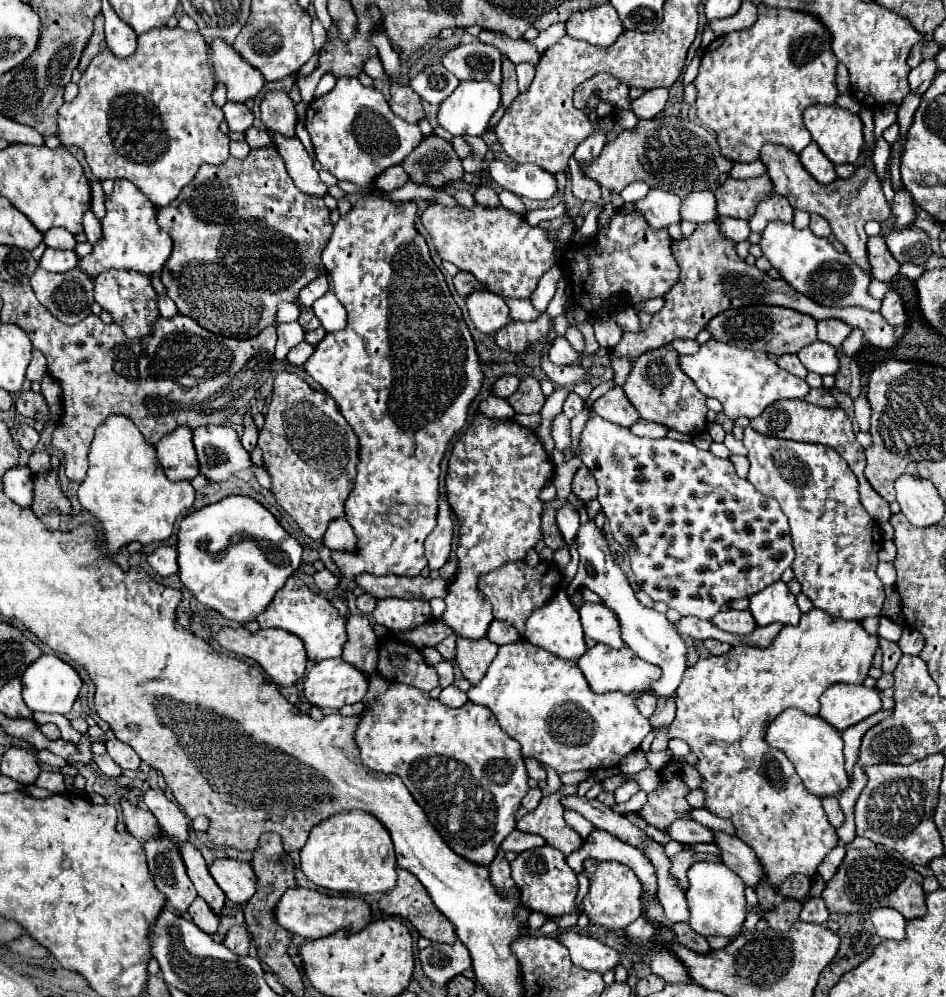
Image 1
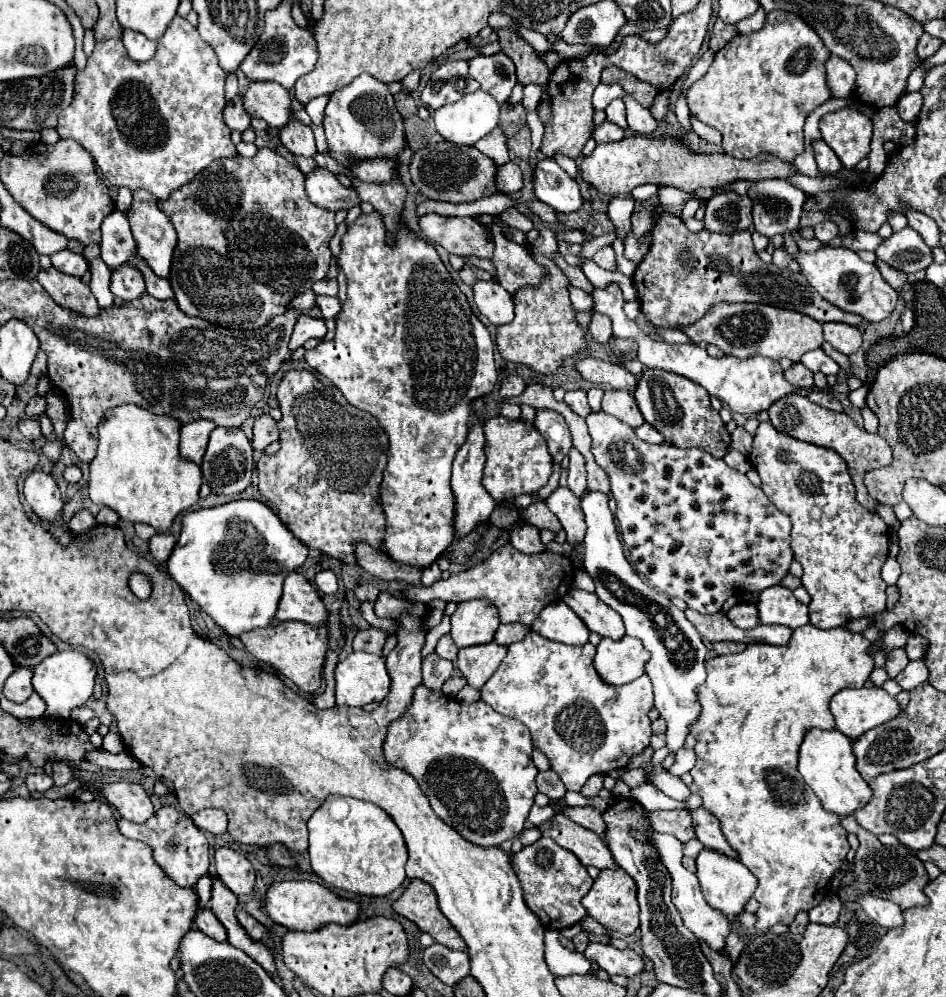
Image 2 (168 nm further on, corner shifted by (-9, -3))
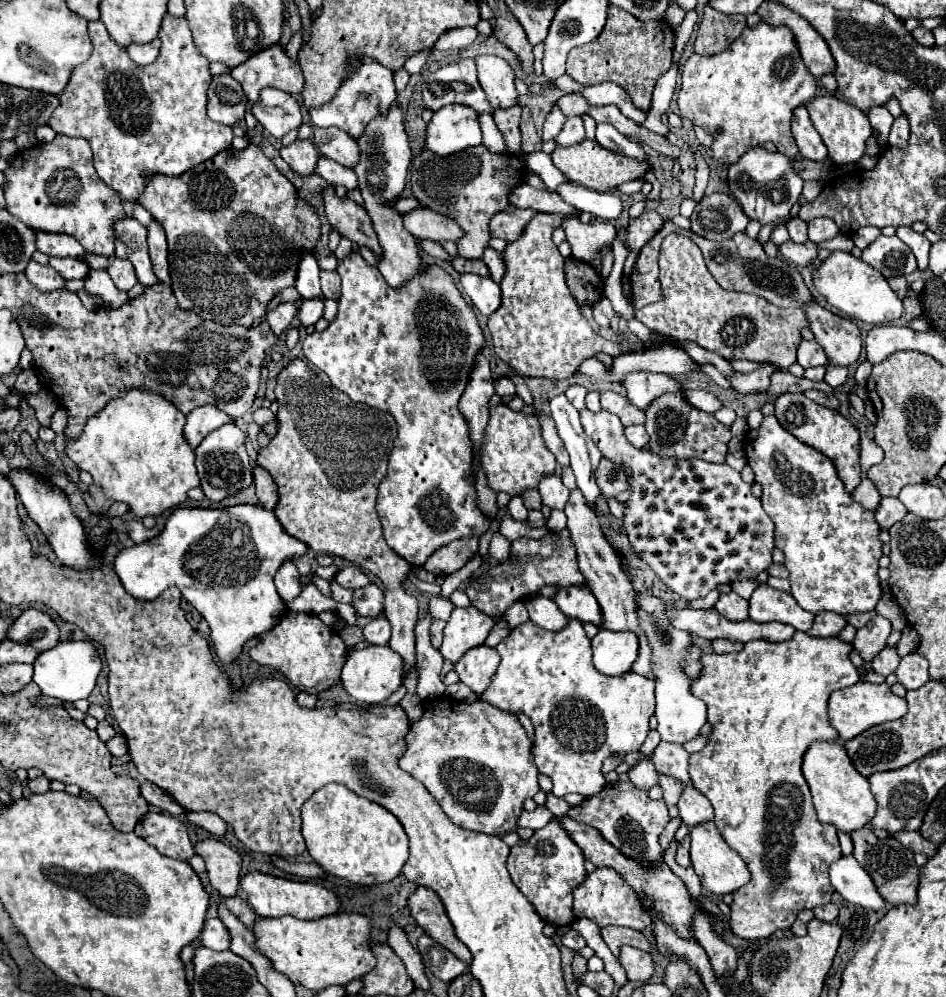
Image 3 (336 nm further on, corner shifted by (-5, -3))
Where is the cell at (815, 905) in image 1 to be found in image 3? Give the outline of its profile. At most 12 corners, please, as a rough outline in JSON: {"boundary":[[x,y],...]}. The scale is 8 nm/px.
{"boundary":[[834,904],[814,908],[814,916],[824,922],[838,918],[838,908]]}

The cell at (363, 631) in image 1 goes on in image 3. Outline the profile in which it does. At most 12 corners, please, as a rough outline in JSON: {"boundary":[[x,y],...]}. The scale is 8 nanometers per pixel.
{"boundary":[[384,616],[364,626],[368,644],[388,644],[390,622]]}

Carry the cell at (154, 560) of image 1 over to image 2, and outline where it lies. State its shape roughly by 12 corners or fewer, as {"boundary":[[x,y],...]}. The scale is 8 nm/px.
{"boundary":[[156,534],[150,540],[150,554],[160,564],[170,558],[176,538]]}

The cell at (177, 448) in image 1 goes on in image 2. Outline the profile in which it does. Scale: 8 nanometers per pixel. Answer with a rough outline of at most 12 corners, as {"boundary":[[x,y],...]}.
{"boundary":[[196,420],[180,428],[180,456],[202,464],[210,420]]}

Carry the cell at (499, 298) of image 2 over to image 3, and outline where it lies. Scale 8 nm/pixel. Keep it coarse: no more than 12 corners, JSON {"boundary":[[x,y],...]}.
{"boundary":[[460,274],[474,308],[490,316],[500,306],[500,286],[492,278]]}

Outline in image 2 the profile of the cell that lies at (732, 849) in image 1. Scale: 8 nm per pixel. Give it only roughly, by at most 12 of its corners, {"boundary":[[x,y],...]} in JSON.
{"boundary":[[704,808],[690,812],[696,838],[728,858],[738,860],[728,846],[720,822]]}

